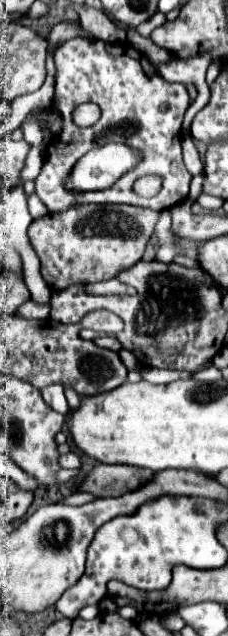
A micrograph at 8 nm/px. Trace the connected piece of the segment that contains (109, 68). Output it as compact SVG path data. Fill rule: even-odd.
M71 39L55 53L55 97L53 107L61 115L61 131L45 149L43 169L35 179L35 195L45 203L51 213L63 213L71 209L71 203L127 203L155 211L169 209L189 195L191 173L183 167L181 159L181 125L189 107L189 93L181 83L167 83L153 63L131 45L107 43L101 39ZM81 103L97 103L101 117L95 125L79 129L71 121L71 113ZM107 143L125 143L131 149L141 151L141 161L135 169L125 173L115 185L95 193L69 195L63 189L65 177L73 165L93 147ZM141 175L161 175L165 179L159 195L145 199L135 195L133 183Z

